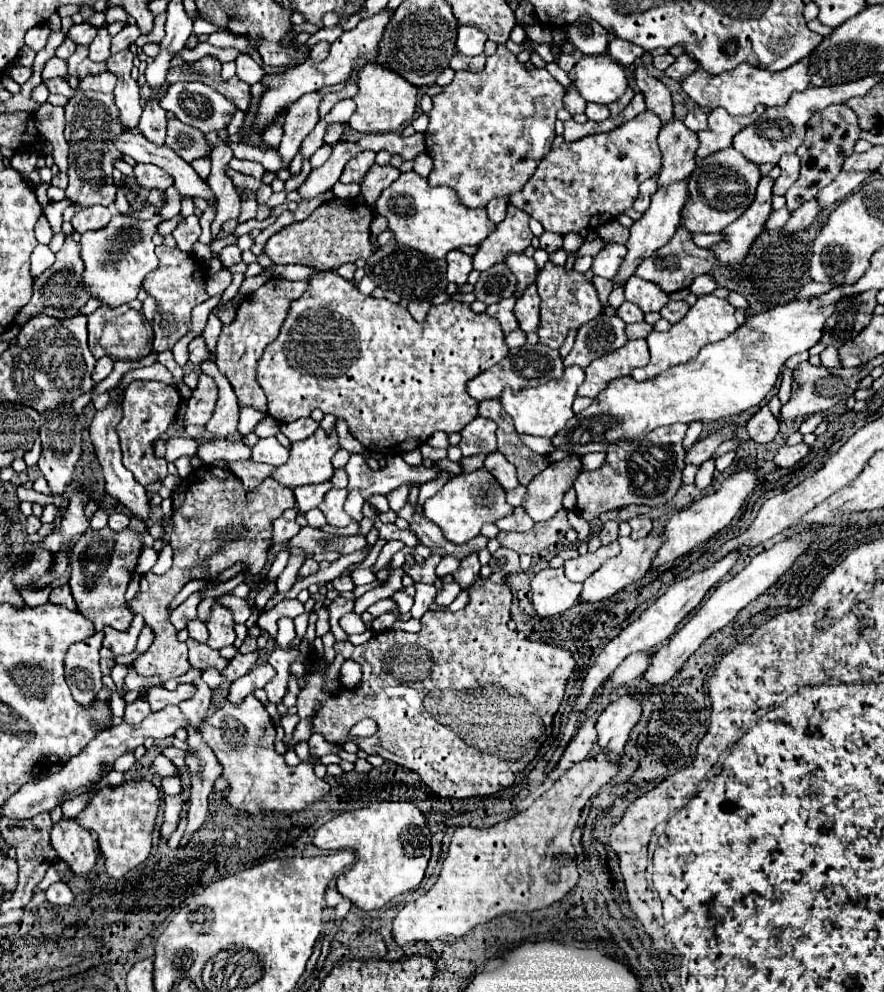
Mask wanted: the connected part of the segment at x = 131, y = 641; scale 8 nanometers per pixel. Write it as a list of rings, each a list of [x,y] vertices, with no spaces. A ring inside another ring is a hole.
[[[135,615],[133,623],[131,623],[131,629],[129,631],[115,631],[111,627],[103,629],[105,633],[105,639],[103,639],[103,645],[107,649],[113,651],[113,655],[127,655],[127,653],[133,653],[135,651],[135,645],[137,645],[137,637],[143,629],[143,617],[141,615]]]

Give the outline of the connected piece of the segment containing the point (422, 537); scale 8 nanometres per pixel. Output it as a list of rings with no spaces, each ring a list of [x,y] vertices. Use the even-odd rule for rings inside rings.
[[[405,503],[405,505],[397,511],[397,515],[403,517],[405,521],[409,521],[409,527],[411,527],[411,531],[419,537],[419,541],[421,541],[425,547],[429,547],[431,553],[437,553],[437,555],[465,557],[465,555],[469,555],[469,553],[477,553],[479,549],[483,549],[489,541],[489,539],[483,535],[478,535],[473,541],[469,541],[469,543],[465,543],[465,545],[455,545],[455,543],[451,543],[451,541],[447,541],[447,539],[443,537],[441,529],[439,529],[433,521],[429,521],[427,517],[415,513],[415,509],[413,509],[409,503]]]

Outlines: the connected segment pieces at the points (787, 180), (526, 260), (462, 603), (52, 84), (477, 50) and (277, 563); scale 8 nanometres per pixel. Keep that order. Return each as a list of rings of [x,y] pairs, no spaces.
[[[789,153],[789,155],[783,155],[779,159],[779,167],[781,167],[781,175],[777,177],[775,185],[773,185],[773,195],[785,195],[787,189],[797,181],[799,177],[799,155],[795,153]]]
[[[509,255],[507,257],[507,267],[511,267],[513,275],[517,277],[517,289],[515,289],[515,297],[521,297],[523,291],[527,289],[527,285],[531,285],[537,277],[537,265],[531,257],[527,255]]]
[[[462,590],[461,593],[457,596],[457,598],[451,603],[451,605],[448,605],[447,607],[439,607],[437,604],[433,604],[430,607],[430,610],[441,610],[441,611],[452,611],[456,612],[458,610],[463,609],[469,601],[469,594],[468,590]]]
[[[49,79],[49,81],[45,81],[45,85],[49,87],[51,93],[59,93],[67,99],[71,99],[71,95],[73,95],[73,89],[69,87],[69,83],[65,79]]]
[[[461,25],[457,29],[457,51],[461,55],[481,55],[483,53],[483,45],[487,41],[487,35],[471,25]]]
[[[283,547],[283,549],[281,549],[281,553],[275,557],[275,561],[273,561],[273,565],[271,565],[269,573],[267,573],[267,581],[273,581],[275,577],[279,577],[279,573],[285,569],[285,565],[287,565],[288,552],[289,550],[287,547]]]

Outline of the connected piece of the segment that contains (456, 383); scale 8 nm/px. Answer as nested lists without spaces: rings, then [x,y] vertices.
[[[319,271],[307,281],[307,291],[295,303],[291,303],[279,337],[263,349],[263,357],[257,363],[257,383],[261,385],[261,389],[267,395],[267,413],[273,419],[277,419],[279,423],[291,423],[291,421],[297,421],[301,417],[309,417],[309,413],[313,409],[321,409],[323,413],[333,413],[335,417],[343,419],[349,425],[349,433],[367,451],[387,453],[387,455],[391,455],[391,453],[403,455],[407,451],[413,451],[413,449],[421,447],[435,431],[459,433],[467,423],[471,423],[471,419],[475,419],[479,415],[477,413],[479,403],[467,393],[467,381],[477,377],[483,369],[489,369],[495,363],[499,363],[503,357],[507,357],[507,353],[509,353],[509,347],[505,343],[505,333],[501,331],[499,321],[491,319],[487,313],[473,313],[469,303],[447,301],[443,305],[433,305],[429,309],[425,321],[417,323],[405,307],[401,307],[397,303],[391,303],[387,299],[373,299],[371,295],[363,295],[363,293],[359,293],[355,281],[347,281],[347,279],[339,277],[337,273]]]

